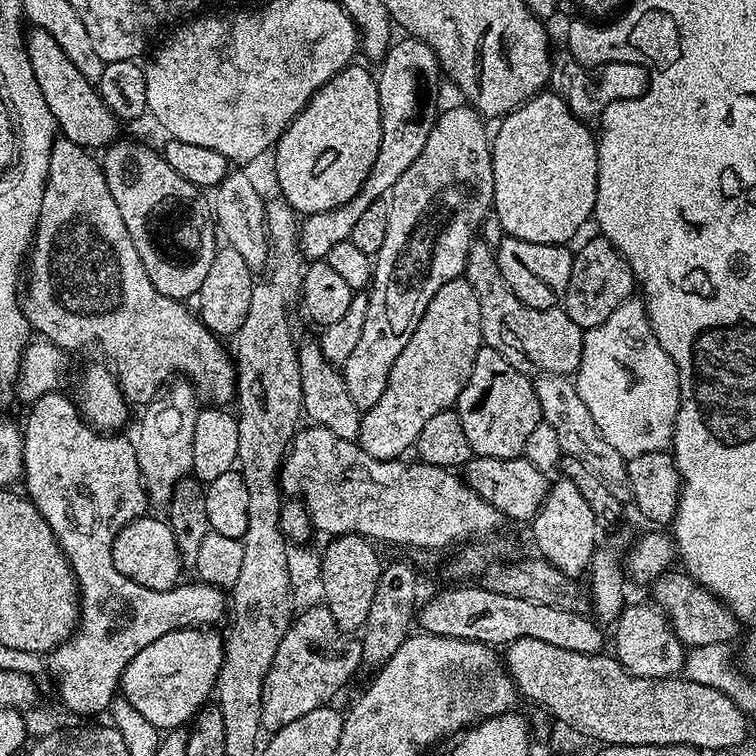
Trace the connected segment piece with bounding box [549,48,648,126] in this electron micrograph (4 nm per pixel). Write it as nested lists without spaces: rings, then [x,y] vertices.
[[[566,48],[553,53],[549,89],[566,102],[576,118],[589,126],[599,121],[610,102],[633,100],[648,90],[648,72],[637,64],[608,63],[599,67],[596,76],[591,72],[591,69],[573,58]]]

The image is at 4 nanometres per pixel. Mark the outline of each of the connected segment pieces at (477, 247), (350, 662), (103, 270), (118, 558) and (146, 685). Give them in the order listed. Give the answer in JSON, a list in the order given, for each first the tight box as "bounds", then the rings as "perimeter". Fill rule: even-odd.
[{"bounds":[463,239,585,377],"perimeter":[[[474,239],[466,254],[463,279],[468,281],[470,290],[474,290],[474,298],[478,298],[478,314],[482,314],[480,338],[483,347],[498,350],[498,354],[502,354],[502,358],[506,358],[506,362],[510,362],[510,366],[514,366],[519,372],[571,377],[579,370],[579,364],[582,362],[585,329],[580,328],[578,322],[574,322],[574,318],[564,312],[563,307],[526,306],[526,302],[522,302],[518,294],[514,294],[514,290],[506,286],[506,278],[502,278],[502,270],[498,270],[495,251],[491,247],[487,248],[481,240]]]},{"bounds":[263,606,363,733],"perimeter":[[[327,606],[303,609],[293,619],[282,642],[278,642],[278,654],[274,654],[272,668],[264,679],[263,727],[274,733],[302,718],[302,714],[310,714],[310,710],[331,705],[348,679],[362,668],[363,658],[360,640],[339,628]]]},{"bounds":[22,138,236,406],"perimeter":[[[57,138],[52,141],[48,181],[42,194],[42,206],[40,207],[38,222],[36,223],[36,234],[32,237],[30,263],[26,268],[26,279],[22,284],[22,307],[24,309],[24,317],[28,320],[29,329],[37,337],[56,345],[68,354],[80,352],[84,347],[97,348],[105,356],[103,359],[110,365],[116,381],[120,383],[122,394],[126,397],[129,405],[136,406],[137,404],[137,406],[143,406],[150,403],[161,395],[165,385],[176,377],[183,378],[187,383],[191,384],[196,389],[196,395],[201,401],[207,402],[212,406],[231,405],[236,395],[236,366],[229,349],[227,352],[220,345],[223,343],[205,329],[191,311],[188,313],[184,309],[185,305],[181,301],[174,298],[166,298],[166,294],[158,294],[158,290],[150,282],[150,278],[146,274],[146,266],[142,266],[142,262],[138,258],[138,250],[134,250],[134,238],[130,238],[130,230],[126,230],[126,226],[122,222],[122,214],[118,214],[118,206],[115,204],[114,198],[110,198],[110,186],[106,186],[106,178],[104,177],[101,161],[97,157],[95,160],[92,156],[95,155],[89,149],[78,146],[69,140]]]},{"bounds":[112,515,181,592],"perimeter":[[[152,515],[140,516],[120,529],[114,538],[112,557],[118,574],[126,574],[130,582],[138,582],[138,586],[146,586],[146,590],[165,592],[181,583],[180,555],[167,519],[160,517],[159,520]]]},{"bounds":[119,626,225,730],"perimeter":[[[208,626],[199,628],[179,628],[170,634],[162,634],[162,638],[154,638],[150,646],[145,646],[130,658],[126,670],[120,676],[119,691],[122,699],[130,702],[146,722],[150,722],[158,730],[180,730],[195,717],[201,708],[205,707],[207,696],[213,695],[216,679],[224,661],[225,637],[220,636]]]}]

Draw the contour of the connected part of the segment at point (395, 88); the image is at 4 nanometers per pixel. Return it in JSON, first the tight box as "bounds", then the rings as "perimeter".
{"bounds":[300,35,442,261],"perimeter":[[[405,35],[404,40],[397,39],[384,59],[379,61],[380,72],[375,73],[376,89],[380,95],[380,141],[378,142],[378,158],[374,158],[374,166],[362,182],[358,194],[350,198],[342,206],[325,212],[313,212],[300,220],[300,254],[305,261],[322,260],[332,253],[338,242],[352,239],[352,231],[362,213],[373,202],[385,199],[391,193],[394,182],[406,174],[406,169],[422,154],[422,146],[426,146],[426,138],[430,138],[432,123],[436,121],[438,107],[436,99],[440,96],[439,80],[442,80],[440,63],[426,46],[426,42]]]}

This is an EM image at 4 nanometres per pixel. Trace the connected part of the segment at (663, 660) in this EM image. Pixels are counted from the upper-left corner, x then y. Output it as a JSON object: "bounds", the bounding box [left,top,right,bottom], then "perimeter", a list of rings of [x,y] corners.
{"bounds":[614,603,685,680],"perimeter":[[[629,603],[619,616],[614,629],[616,629],[614,655],[631,676],[647,680],[666,680],[675,677],[683,669],[685,645],[680,643],[675,630],[668,622],[668,617],[655,603]]]}

